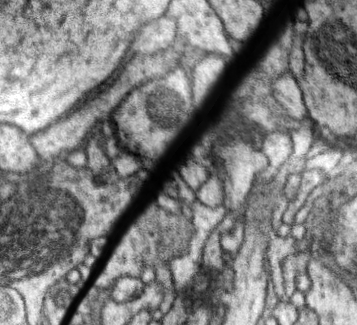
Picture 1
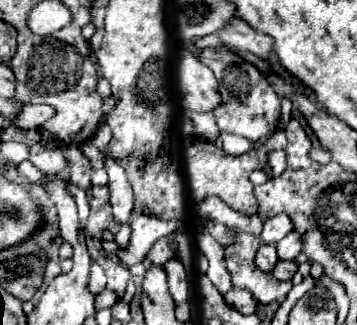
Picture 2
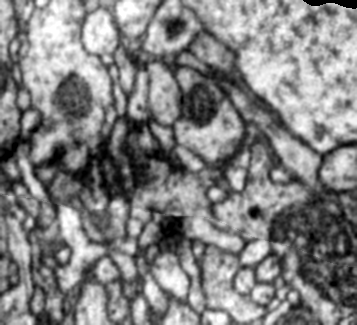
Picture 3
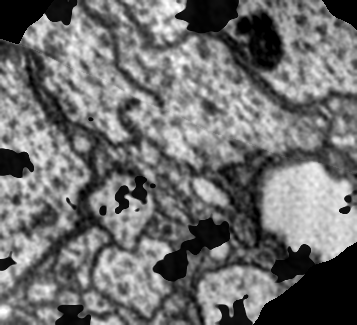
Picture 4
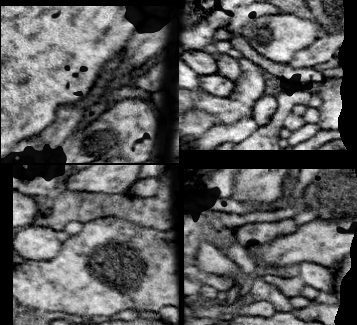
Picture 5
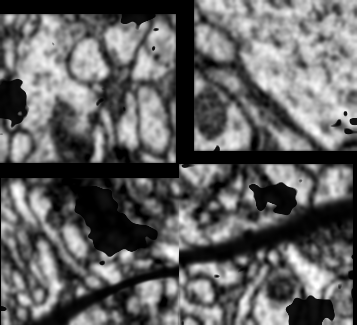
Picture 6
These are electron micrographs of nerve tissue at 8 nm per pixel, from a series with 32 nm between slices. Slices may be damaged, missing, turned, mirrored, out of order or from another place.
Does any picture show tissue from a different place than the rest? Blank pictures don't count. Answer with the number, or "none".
4

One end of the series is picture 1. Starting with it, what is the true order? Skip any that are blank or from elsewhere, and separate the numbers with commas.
1, 6, 3, 2, 5

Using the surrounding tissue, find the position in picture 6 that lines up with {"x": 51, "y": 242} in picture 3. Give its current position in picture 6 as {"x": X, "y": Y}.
{"x": 30, "y": 280}

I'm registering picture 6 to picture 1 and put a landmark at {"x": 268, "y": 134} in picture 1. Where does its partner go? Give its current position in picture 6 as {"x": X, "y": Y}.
{"x": 45, "y": 189}

